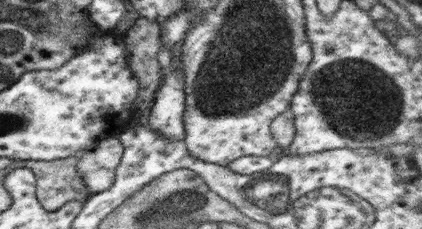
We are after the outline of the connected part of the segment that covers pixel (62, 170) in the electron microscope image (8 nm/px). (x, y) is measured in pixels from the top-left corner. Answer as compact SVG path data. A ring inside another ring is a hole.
M79 155L30 163L20 160L20 167L28 167L35 173L35 194L46 211L56 211L72 200L86 203L94 195L79 174L78 160Z

